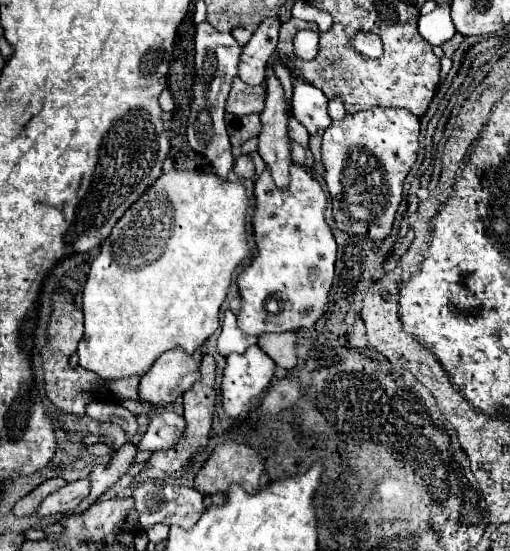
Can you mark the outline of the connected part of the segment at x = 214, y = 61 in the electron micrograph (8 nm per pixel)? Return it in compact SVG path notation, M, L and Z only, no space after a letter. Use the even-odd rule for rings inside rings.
M208 20L200 22L196 26L196 36L194 36L194 46L196 46L196 76L194 76L194 90L192 90L192 106L190 106L190 116L188 116L188 144L202 156L206 156L212 164L212 170L220 176L226 178L228 172L234 166L232 158L232 146L226 134L224 126L224 106L226 98L230 92L230 82L238 74L238 58L240 58L240 46L232 38L232 34L220 34Z

